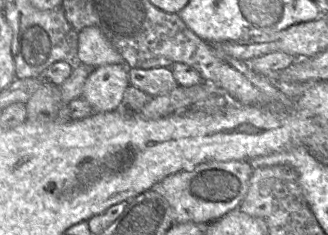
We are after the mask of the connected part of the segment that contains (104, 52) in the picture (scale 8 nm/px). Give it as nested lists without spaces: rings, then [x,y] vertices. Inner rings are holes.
[[[88,26],[79,32],[76,63],[99,67],[124,64],[124,60],[98,27]]]

